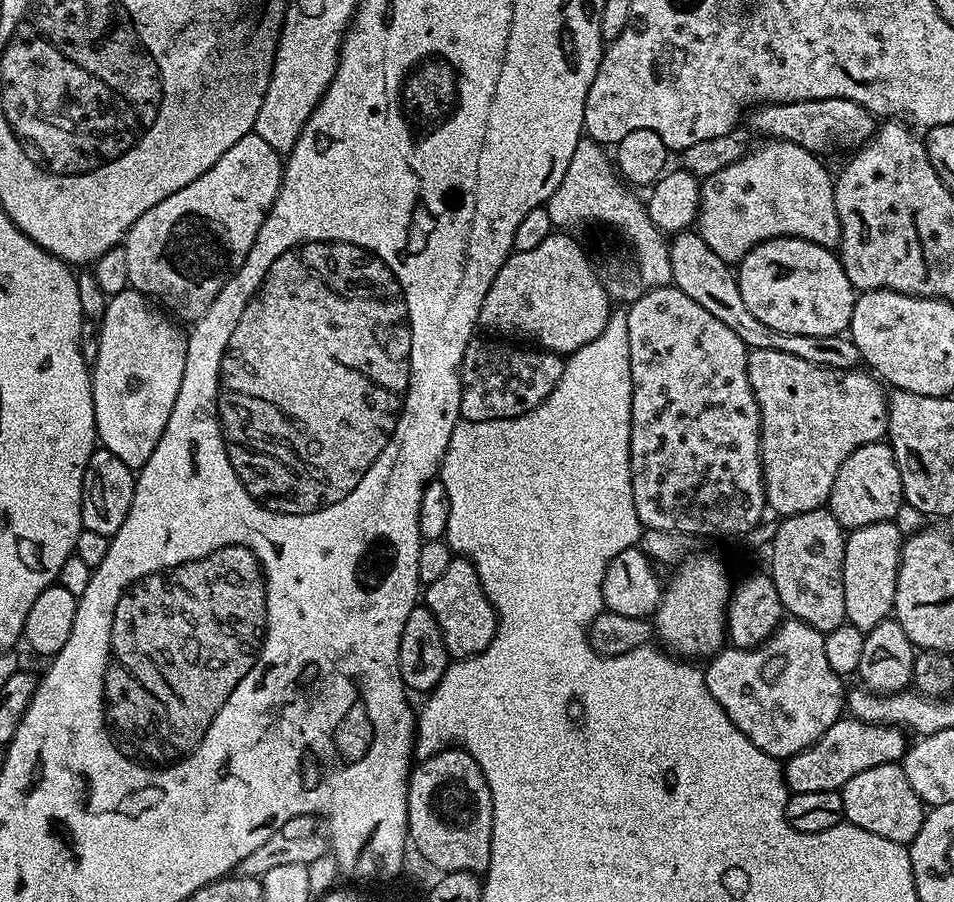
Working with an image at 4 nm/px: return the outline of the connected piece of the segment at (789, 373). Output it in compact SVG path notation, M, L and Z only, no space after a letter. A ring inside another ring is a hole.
M751 349L748 354L748 377L754 390L754 398L760 411L760 461L764 471L764 498L769 509L777 512L777 517L806 514L806 510L823 508L830 498L830 490L834 486L834 478L838 478L838 470L854 450L867 444L874 444L885 439L888 430L888 396L883 383L871 371L855 368L827 368L814 362L806 362L803 358L794 358L794 354L782 354L782 350Z

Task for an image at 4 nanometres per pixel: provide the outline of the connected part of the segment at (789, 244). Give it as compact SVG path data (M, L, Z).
M777 236L754 246L738 264L742 302L750 314L786 334L841 335L854 314L858 292L852 287L839 255L797 236Z

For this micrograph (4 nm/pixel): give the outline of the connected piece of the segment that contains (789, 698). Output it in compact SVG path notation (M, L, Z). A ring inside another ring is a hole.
M788 618L760 647L721 647L703 669L706 690L726 710L730 722L758 750L781 762L815 744L845 711L845 681L830 670L824 637L814 626Z

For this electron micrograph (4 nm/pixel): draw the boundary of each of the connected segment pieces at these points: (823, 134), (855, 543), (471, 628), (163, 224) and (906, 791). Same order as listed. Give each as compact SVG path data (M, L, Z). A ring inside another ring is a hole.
M818 98L817 100L799 100L789 104L762 104L747 113L746 124L756 132L761 132L761 137L769 140L789 140L798 146L802 146L807 152L824 154L827 148L835 144L863 145L872 139L878 127L877 117L866 111L858 102L850 102L846 98Z
M891 520L874 522L870 526L853 528L844 541L842 586L846 594L846 621L869 632L878 622L893 615L894 594L898 582L902 533Z
M454 558L439 578L422 592L423 607L428 608L440 627L442 642L453 661L482 654L496 633L496 611L482 590L476 567L467 558Z
M255 130L238 138L206 174L190 182L190 186L182 186L182 190L170 194L170 198L162 198L158 206L150 206L150 210L130 226L122 241L129 285L159 302L169 313L177 312L187 322L200 320L202 314L210 310L210 302L218 298L222 286L226 286L228 279L246 262L246 254L250 254L250 246L254 246L258 230L262 230L262 222L278 198L283 177L284 160L274 146L258 138Z
M899 763L874 766L874 770L862 770L862 774L854 774L854 778L850 778L850 782L839 789L839 794L845 821L862 830L870 830L870 834L878 834L878 838L890 838L890 842L907 846L918 830L922 830L926 805L918 798L918 794L914 794L914 786L910 786Z

